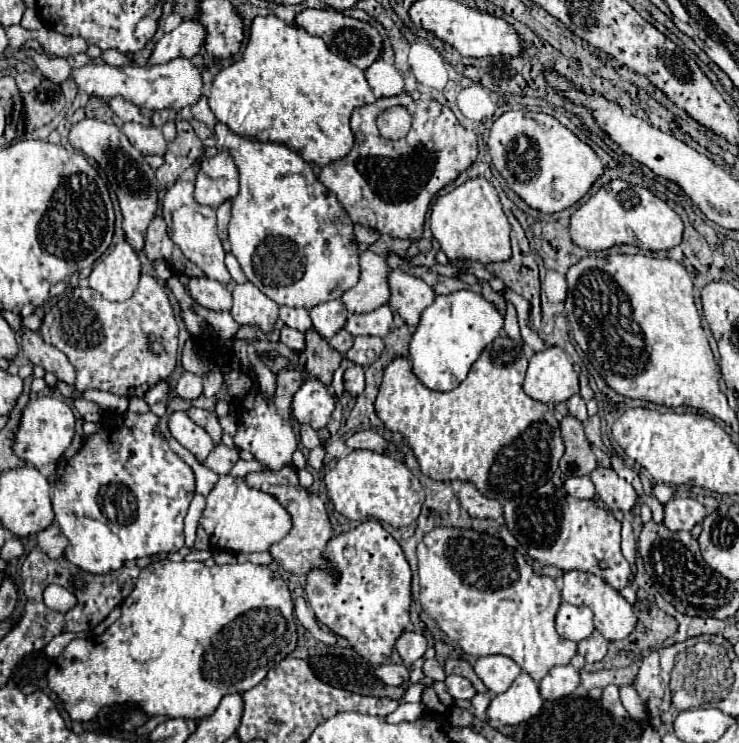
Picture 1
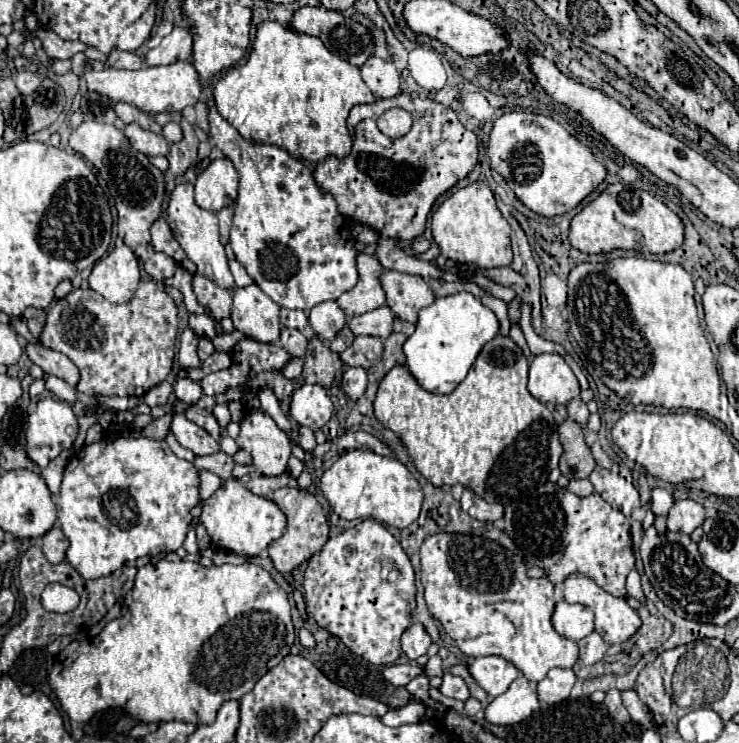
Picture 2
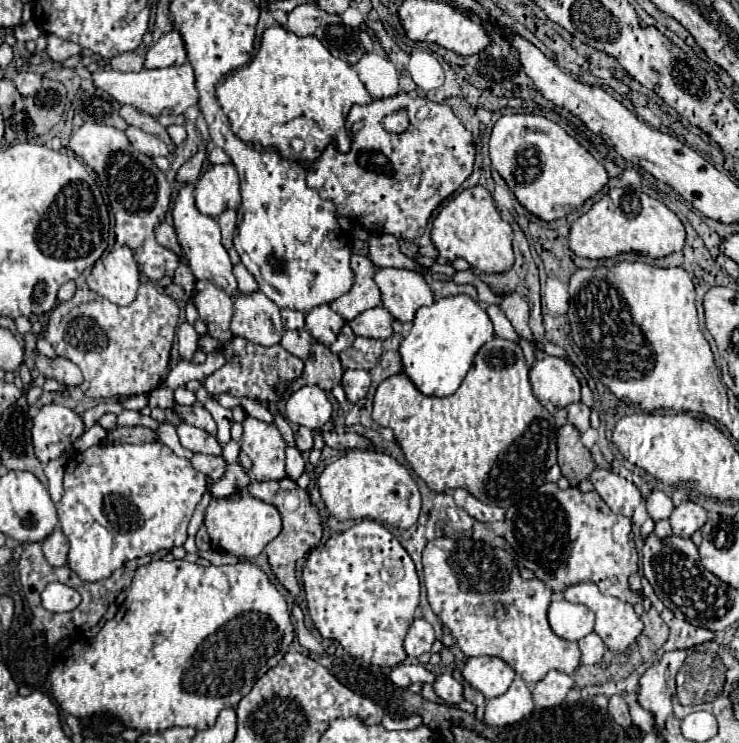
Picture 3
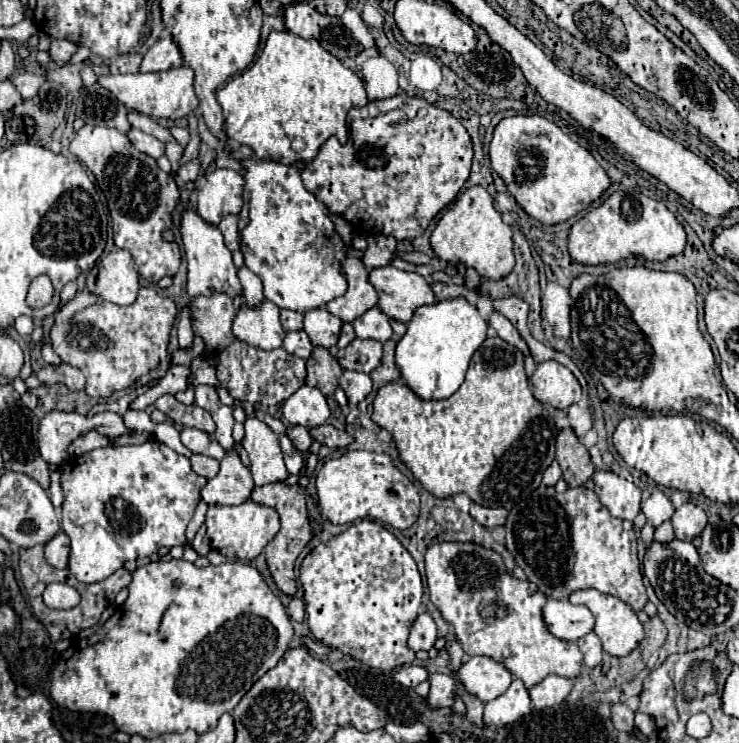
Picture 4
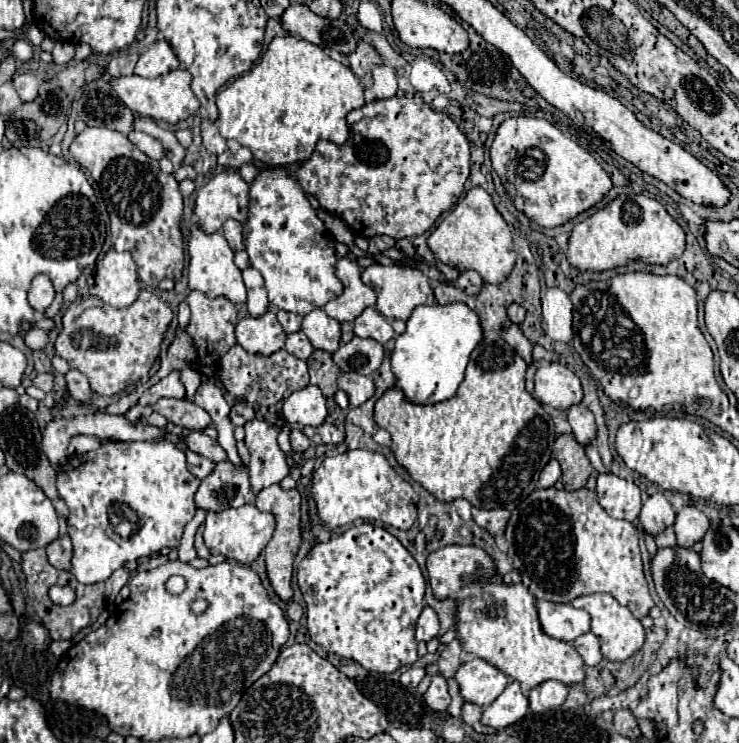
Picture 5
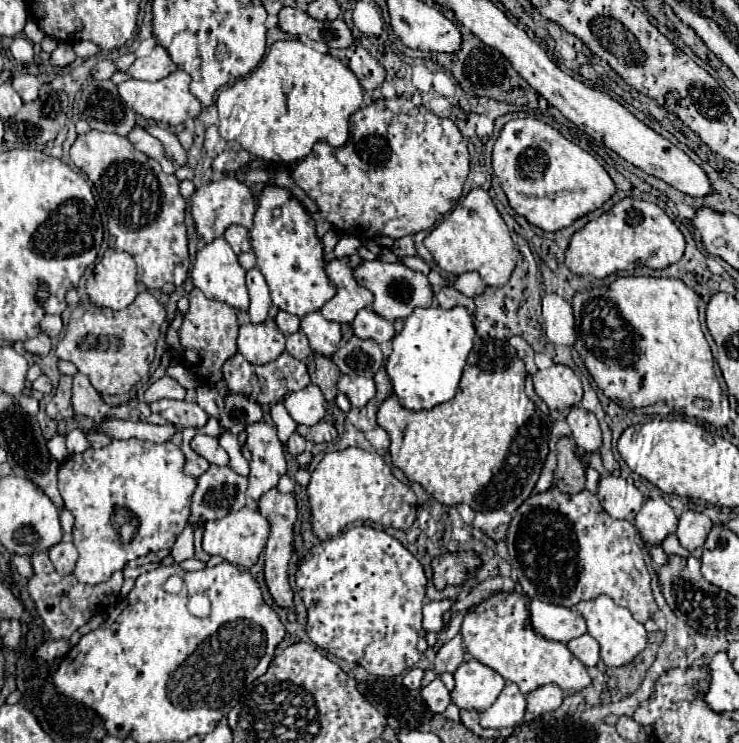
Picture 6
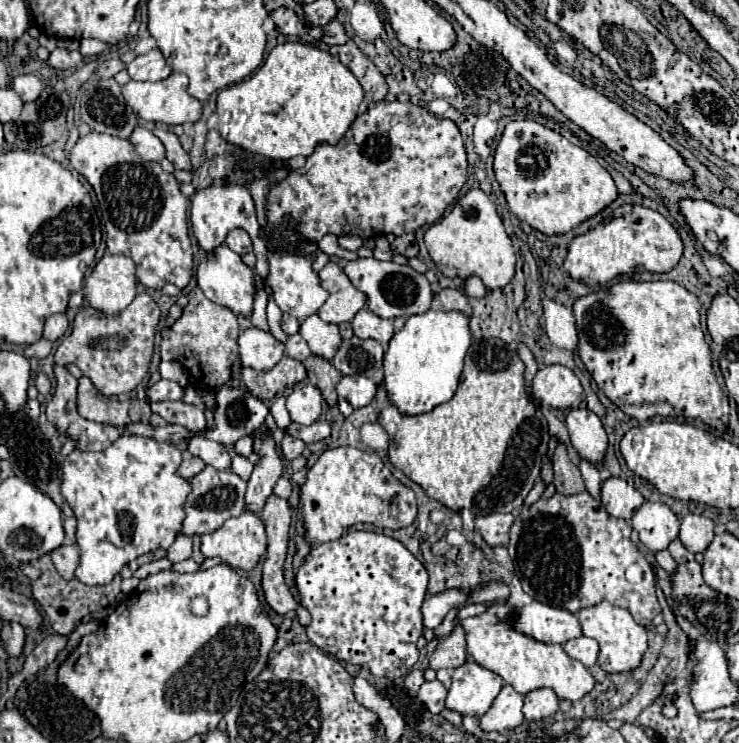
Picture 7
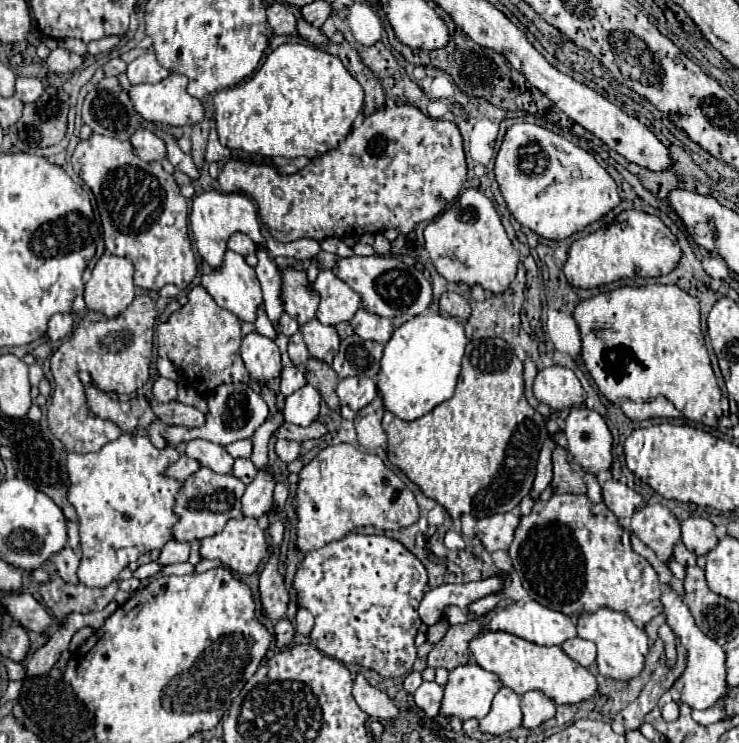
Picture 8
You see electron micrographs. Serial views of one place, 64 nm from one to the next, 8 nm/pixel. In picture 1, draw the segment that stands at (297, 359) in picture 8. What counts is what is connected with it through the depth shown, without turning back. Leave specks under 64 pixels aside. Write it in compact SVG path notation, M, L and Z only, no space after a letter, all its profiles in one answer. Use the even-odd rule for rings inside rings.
M284 326L280 330L280 342L284 342L292 352L300 354L304 350L304 334L298 332L298 330L294 330L294 328Z

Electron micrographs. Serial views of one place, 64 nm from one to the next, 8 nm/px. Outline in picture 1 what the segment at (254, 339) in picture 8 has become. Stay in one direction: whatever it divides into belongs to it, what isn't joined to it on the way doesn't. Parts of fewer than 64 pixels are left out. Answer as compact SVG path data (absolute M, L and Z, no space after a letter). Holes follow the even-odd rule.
M252 282L236 284L232 294L234 306L230 314L238 324L260 326L264 332L270 332L274 328L274 322L278 318L278 304L264 296Z

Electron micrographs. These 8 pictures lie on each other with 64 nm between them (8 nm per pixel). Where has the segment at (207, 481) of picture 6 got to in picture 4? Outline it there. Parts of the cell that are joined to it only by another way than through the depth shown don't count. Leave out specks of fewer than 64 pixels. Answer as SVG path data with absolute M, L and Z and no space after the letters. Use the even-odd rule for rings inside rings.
M230 450L220 462L220 472L204 486L202 500L208 504L242 504L250 498L252 488L250 470L240 462L238 452Z

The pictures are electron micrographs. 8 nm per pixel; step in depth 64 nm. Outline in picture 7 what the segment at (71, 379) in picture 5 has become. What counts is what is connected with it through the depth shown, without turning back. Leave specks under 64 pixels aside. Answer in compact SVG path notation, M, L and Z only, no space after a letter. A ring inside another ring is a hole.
M86 376L78 380L78 414L82 418L100 424L112 424L122 430L126 424L132 422L128 416L128 406L130 402L126 400L102 396Z

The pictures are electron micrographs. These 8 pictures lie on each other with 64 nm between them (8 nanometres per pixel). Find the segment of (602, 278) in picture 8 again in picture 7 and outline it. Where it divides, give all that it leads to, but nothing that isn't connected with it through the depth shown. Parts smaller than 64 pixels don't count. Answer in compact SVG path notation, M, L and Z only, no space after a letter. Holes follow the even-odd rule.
M622 204L606 220L602 220L598 226L590 228L586 234L576 236L570 242L568 254L564 260L564 268L574 280L592 278L596 282L608 282L608 280L616 278L618 274L632 274L634 268L638 268L638 266L650 268L650 272L668 272L682 258L682 250L684 250L682 238L678 236L674 226L660 212L646 208L646 206L640 206L640 204Z

